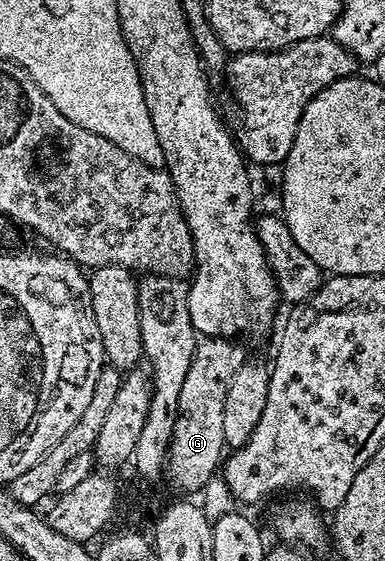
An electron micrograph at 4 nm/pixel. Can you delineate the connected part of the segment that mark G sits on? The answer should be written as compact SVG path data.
M202 338L197 341L191 365L180 388L177 416L172 430L168 472L178 480L186 480L190 492L198 492L210 479L215 479L224 460L222 414L224 394L232 374L243 363L241 343L230 338Z

